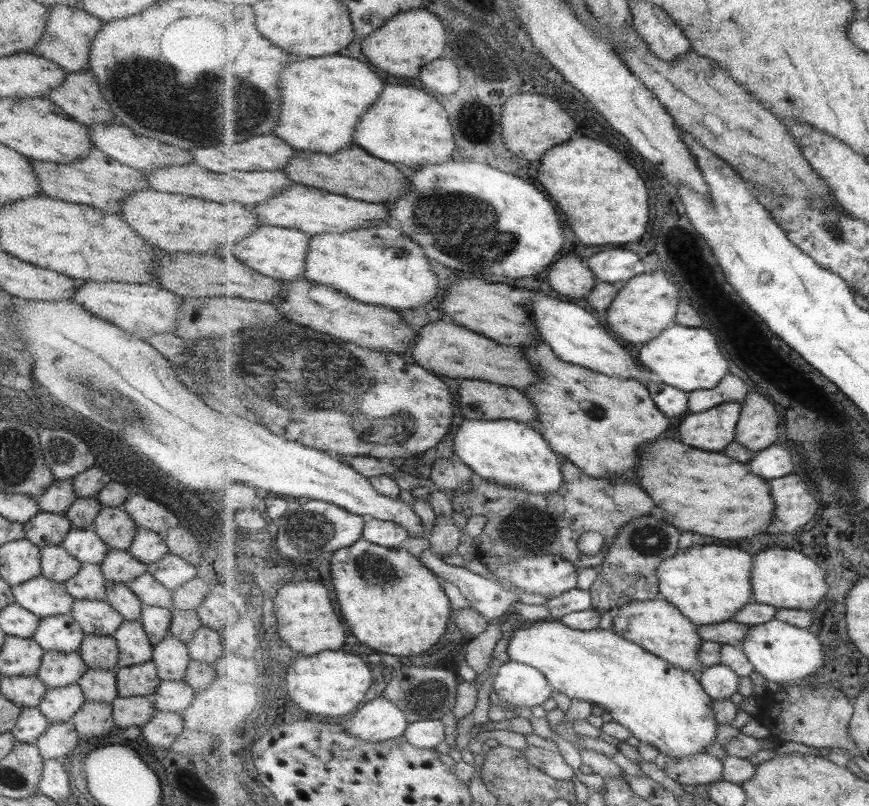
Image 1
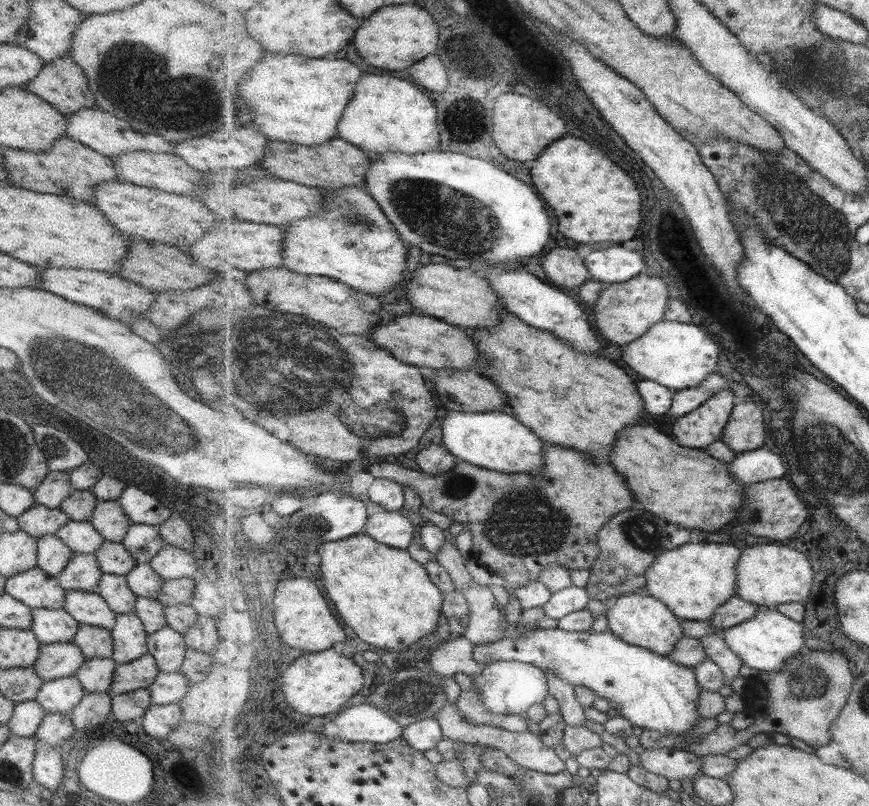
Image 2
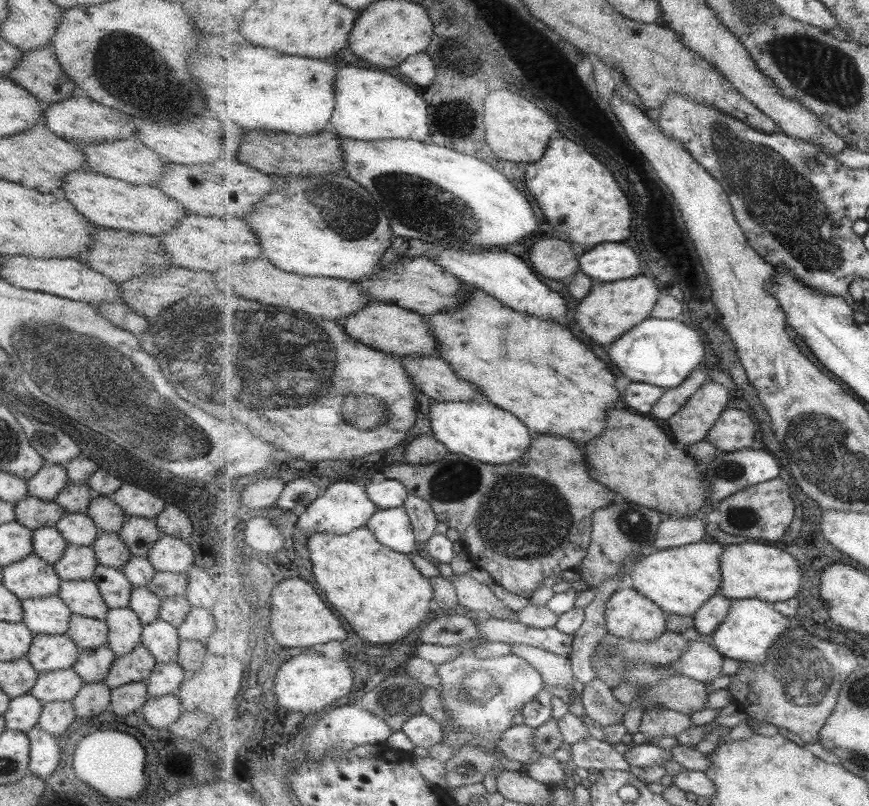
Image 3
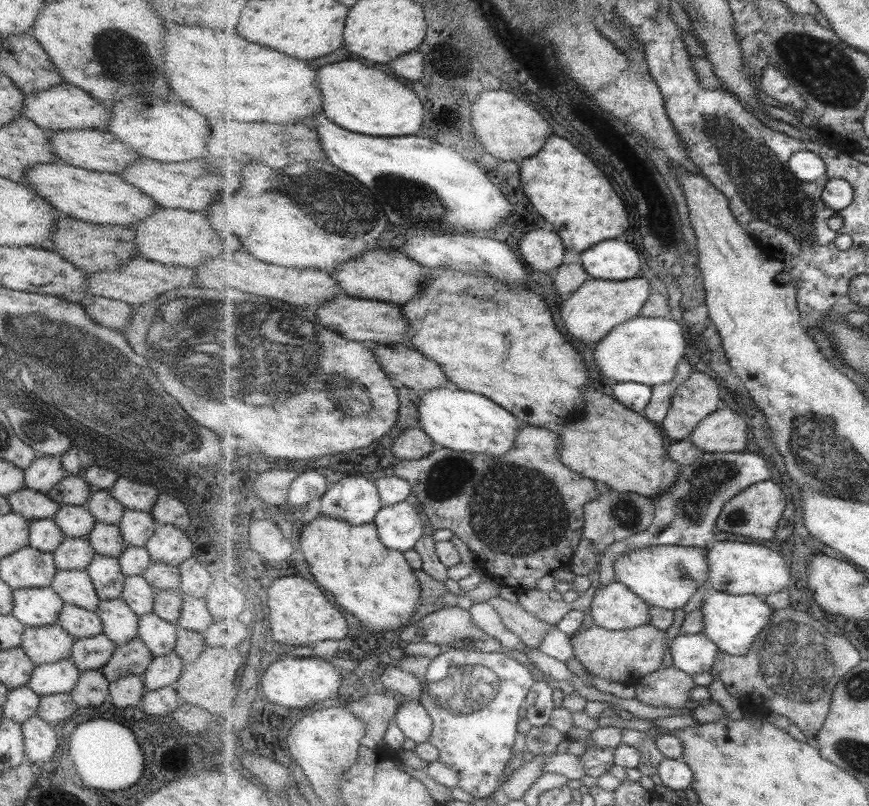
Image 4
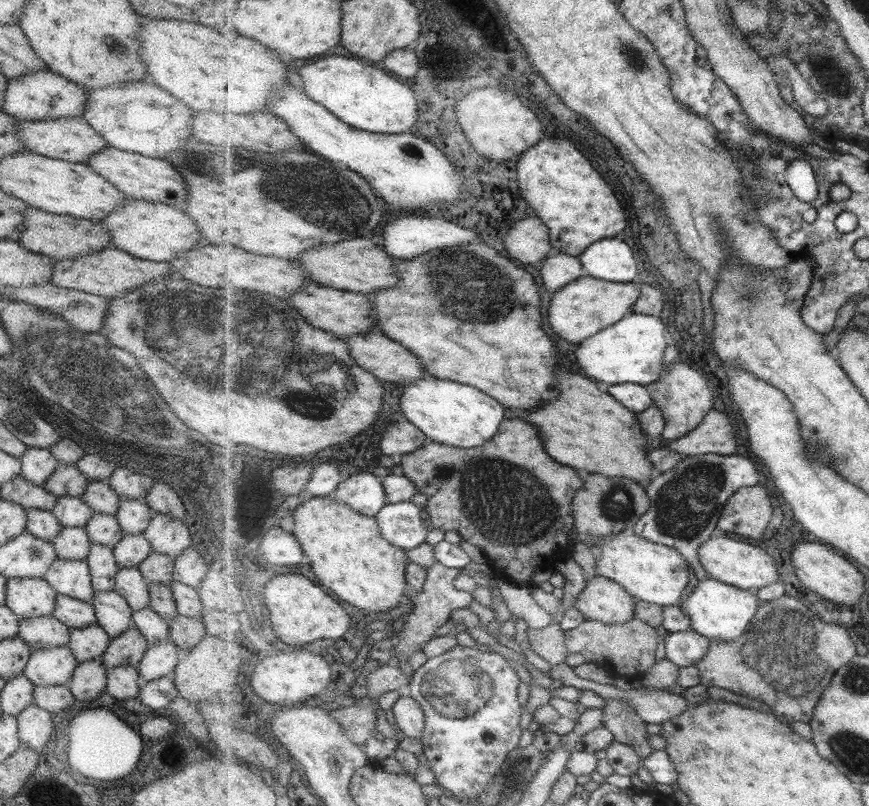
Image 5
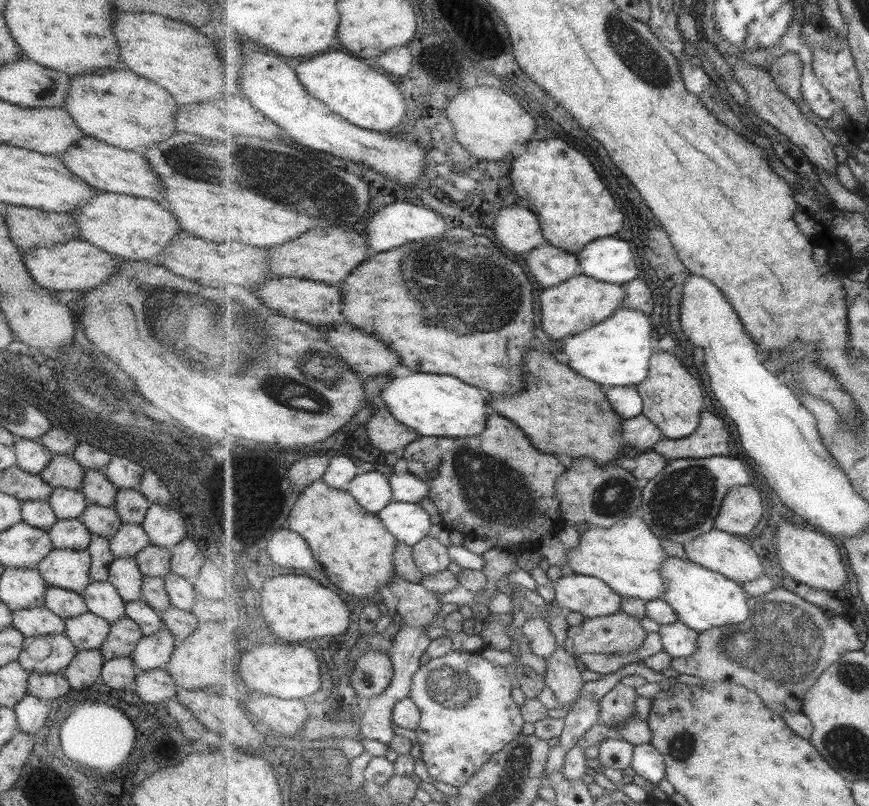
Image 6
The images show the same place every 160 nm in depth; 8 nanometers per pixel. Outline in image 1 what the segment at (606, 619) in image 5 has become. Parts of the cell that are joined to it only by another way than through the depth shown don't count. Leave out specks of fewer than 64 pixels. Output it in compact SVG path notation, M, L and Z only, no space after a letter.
M660 597L658 599L637 601L637 603L621 607L611 629L619 636L643 646L643 649L647 650L647 652L663 658L673 667L698 676L707 667L699 658L699 649L701 649L701 645L705 641L699 636L698 627L689 618L686 618L679 611L679 608Z

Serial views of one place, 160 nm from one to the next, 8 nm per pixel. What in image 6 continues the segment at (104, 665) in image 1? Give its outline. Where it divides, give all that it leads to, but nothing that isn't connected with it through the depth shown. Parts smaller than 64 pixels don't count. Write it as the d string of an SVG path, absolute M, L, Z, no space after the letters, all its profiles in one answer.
M51 586L45 589L43 607L61 619L77 617L88 612L79 594Z

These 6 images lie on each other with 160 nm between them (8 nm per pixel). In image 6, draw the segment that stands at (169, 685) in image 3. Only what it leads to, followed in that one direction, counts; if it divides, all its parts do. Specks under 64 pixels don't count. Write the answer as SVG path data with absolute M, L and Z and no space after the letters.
M162 626L149 636L141 636L130 655L130 659L137 668L142 670L165 669L174 646L175 641L171 637L171 633L165 626Z

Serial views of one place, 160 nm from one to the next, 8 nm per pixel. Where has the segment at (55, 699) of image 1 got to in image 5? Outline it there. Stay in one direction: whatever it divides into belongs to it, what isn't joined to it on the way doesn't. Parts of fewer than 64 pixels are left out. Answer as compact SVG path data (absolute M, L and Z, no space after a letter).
M53 647L31 651L23 676L34 686L65 684L71 678L78 662L68 647Z

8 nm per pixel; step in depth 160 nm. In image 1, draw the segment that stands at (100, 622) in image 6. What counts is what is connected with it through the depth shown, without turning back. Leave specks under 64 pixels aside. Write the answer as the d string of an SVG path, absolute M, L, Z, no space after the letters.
M87 668L76 682L86 701L110 703L118 696L115 670Z

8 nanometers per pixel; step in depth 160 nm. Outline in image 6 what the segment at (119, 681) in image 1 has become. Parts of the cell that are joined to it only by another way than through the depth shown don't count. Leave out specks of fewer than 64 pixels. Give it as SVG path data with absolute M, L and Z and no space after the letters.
M123 617L117 623L111 623L109 632L103 645L99 647L104 660L117 657L130 657L137 645L137 641L143 636L139 627L129 618Z

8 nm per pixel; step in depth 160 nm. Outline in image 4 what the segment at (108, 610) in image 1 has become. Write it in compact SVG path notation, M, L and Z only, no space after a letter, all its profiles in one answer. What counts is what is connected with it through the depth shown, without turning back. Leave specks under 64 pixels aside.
M56 570L50 587L64 604L94 612L99 605L86 570Z

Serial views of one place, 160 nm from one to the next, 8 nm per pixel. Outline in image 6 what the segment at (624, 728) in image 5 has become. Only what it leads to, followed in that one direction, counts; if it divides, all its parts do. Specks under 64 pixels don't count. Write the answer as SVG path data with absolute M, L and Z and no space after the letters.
M617 683L600 701L601 724L615 729L616 726L634 718L637 712L635 700L637 700L635 688Z

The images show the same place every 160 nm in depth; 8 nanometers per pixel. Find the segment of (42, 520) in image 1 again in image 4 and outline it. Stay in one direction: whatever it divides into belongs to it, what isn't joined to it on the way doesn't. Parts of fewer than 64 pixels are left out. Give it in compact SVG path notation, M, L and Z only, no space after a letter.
M27 487L20 488L5 498L10 504L10 510L28 521L39 518L53 519L60 507L58 502L51 500L46 494L35 492Z

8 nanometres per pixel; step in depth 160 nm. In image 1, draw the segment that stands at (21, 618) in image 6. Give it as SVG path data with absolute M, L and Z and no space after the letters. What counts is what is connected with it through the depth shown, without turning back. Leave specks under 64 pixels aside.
M45 651L35 676L48 688L61 688L75 684L86 669L79 652Z

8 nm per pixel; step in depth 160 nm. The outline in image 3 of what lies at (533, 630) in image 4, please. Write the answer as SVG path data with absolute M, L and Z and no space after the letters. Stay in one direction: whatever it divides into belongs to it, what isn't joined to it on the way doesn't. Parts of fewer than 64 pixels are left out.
M471 574L453 575L452 582L458 593L461 606L467 610L487 614L497 620L509 620L519 622L519 612L509 610L495 594L493 590L475 581Z

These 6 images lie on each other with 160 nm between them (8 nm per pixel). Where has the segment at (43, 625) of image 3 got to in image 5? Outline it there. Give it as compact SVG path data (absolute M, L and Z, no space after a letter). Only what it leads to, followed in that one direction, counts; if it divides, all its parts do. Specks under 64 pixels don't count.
M7 579L4 606L21 619L43 617L53 613L55 596L43 579Z

